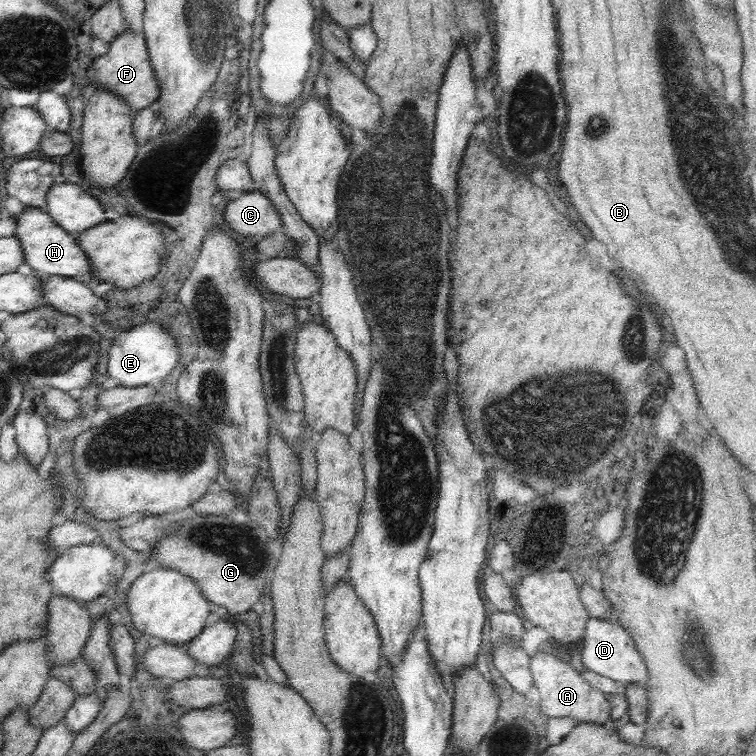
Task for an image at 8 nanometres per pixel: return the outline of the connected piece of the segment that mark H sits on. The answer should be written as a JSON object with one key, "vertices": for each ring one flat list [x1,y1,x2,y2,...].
{"vertices":[[32,207,25,210,14,220,13,236,17,238,23,253,23,262,35,270,36,276,56,276,71,278,77,274,90,274,89,261,79,248,76,239,71,238,59,228,47,212]]}

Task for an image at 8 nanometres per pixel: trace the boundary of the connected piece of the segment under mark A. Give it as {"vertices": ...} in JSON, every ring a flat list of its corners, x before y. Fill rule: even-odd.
{"vertices":[[538,652,530,656,528,667,533,678,533,688,539,692,540,713,545,719,569,717,578,723,609,724,610,706,605,695,591,689,591,686,587,685,579,673,567,663,565,655]]}

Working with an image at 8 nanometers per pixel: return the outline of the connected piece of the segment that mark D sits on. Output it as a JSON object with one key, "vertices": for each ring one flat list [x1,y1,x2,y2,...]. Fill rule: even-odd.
{"vertices":[[588,618,581,639,583,639,583,647,580,660,583,668,605,678,610,678,617,683,617,686,641,685,641,687,645,687,648,677,646,666,641,655,635,650,627,631,619,627,615,621]]}

